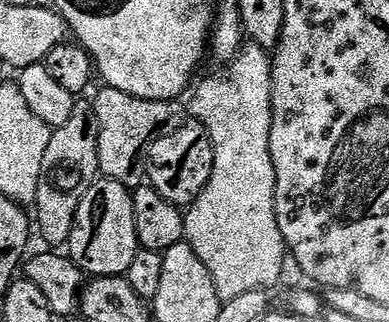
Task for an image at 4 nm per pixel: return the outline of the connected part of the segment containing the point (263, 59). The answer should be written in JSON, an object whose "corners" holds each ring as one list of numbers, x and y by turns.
{"corners":[[253,42,243,43,242,49,207,80,199,79,193,89,194,97,188,100,188,112,197,123,204,125,212,138,214,169,208,186,185,209,185,243,196,250,196,258,208,266,212,282,216,282,216,294,225,302,248,294,248,290,270,290,282,276,282,267,288,264,288,249,276,222,274,195,276,194,276,170,272,166,270,135,272,134,272,56,267,49]]}

